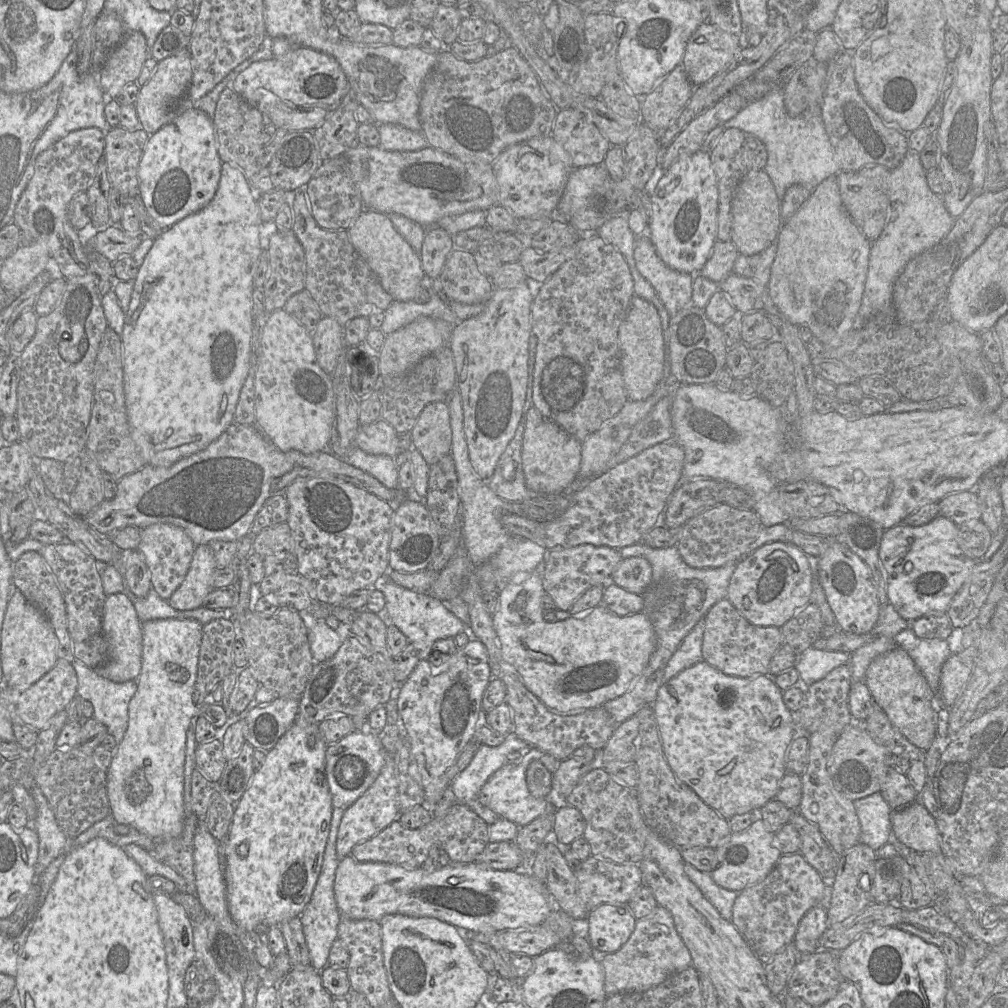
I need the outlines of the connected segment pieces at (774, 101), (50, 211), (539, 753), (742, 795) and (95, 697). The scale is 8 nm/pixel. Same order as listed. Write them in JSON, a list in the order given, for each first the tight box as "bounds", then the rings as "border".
[{"bounds":[724,84,844,201],"border":[[[783,84],[743,108],[726,121],[724,127],[738,128],[745,134],[758,137],[764,143],[767,162],[763,169],[770,177],[780,201],[792,184],[800,183],[814,189],[826,178],[836,175],[838,171],[844,171],[839,170],[834,160],[832,146],[822,120],[821,105],[810,104],[801,115],[789,116],[784,108]]]},{"bounds":[13,127,105,279],"border":[[[96,127],[78,129],[40,153],[34,173],[14,210],[13,223],[21,232],[28,233],[34,242],[46,247],[51,262],[66,279],[92,273],[86,247],[70,224],[68,206],[71,199],[80,192],[86,192],[93,181],[97,165],[104,159],[105,133]]]},{"bounds":[479,747,561,842],"border":[[[529,747],[523,752],[518,763],[505,763],[483,785],[479,795],[480,802],[501,817],[489,826],[490,842],[514,841],[519,827],[526,826],[540,815],[547,813],[550,809],[554,809],[551,808],[549,799],[537,798],[528,789],[526,771],[533,760],[540,761],[551,774],[558,769],[561,762],[536,747]]]},{"bounds":[652,659,795,820],"border":[[[704,659],[695,665],[684,669],[670,680],[663,682],[658,689],[656,699],[652,705],[655,720],[658,726],[664,756],[675,776],[691,788],[697,796],[708,806],[714,809],[721,817],[729,820],[735,815],[747,812],[757,813],[768,801],[775,798],[778,786],[786,773],[785,754],[795,737],[793,713],[783,702],[781,690],[770,675],[736,677],[727,675],[711,666]]]},{"bounds":[71,660,137,746],"border":[[[74,660],[71,665],[78,679],[77,696],[92,703],[92,718],[106,725],[118,746],[128,728],[129,703],[137,691],[137,681],[115,683],[80,660]]]}]

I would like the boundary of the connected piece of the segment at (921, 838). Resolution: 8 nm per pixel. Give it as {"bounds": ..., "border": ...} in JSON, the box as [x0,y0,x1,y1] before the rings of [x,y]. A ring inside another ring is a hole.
{"bounds":[891,800,941,853],"border":[[[917,800],[891,813],[891,831],[917,853],[941,853],[936,820]]]}

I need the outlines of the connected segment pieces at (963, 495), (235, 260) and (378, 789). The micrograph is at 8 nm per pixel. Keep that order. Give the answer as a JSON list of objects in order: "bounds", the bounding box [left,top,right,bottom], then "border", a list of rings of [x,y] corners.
[{"bounds":[939,490,982,525],"border":[[[967,490],[950,494],[939,502],[940,514],[957,525],[972,519],[980,519],[982,511],[975,490]]]},{"bounds":[122,162,263,466],"border":[[[222,162],[221,177],[213,199],[204,208],[164,230],[154,239],[153,245],[138,269],[132,299],[126,314],[122,334],[124,344],[124,385],[129,419],[134,437],[143,450],[146,465],[169,466],[179,459],[199,451],[217,439],[234,421],[240,390],[248,375],[253,329],[252,292],[254,274],[262,252],[259,228],[263,224],[257,196],[242,170],[233,164]]]},{"bounds":[336,725,404,859],"border":[[[401,725],[385,726],[380,741],[385,752],[385,765],[374,783],[344,811],[338,830],[336,850],[339,859],[351,854],[352,849],[361,842],[378,835],[400,815],[398,800],[398,779],[394,755],[404,741]]]}]

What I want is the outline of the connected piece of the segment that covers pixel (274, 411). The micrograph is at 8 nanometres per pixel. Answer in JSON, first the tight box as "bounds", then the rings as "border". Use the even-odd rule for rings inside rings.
{"bounds":[254,309,335,454],"border":[[[285,309],[268,314],[264,326],[254,378],[255,423],[262,433],[281,451],[312,454],[327,449],[335,414],[332,378],[319,366],[310,334]]]}

